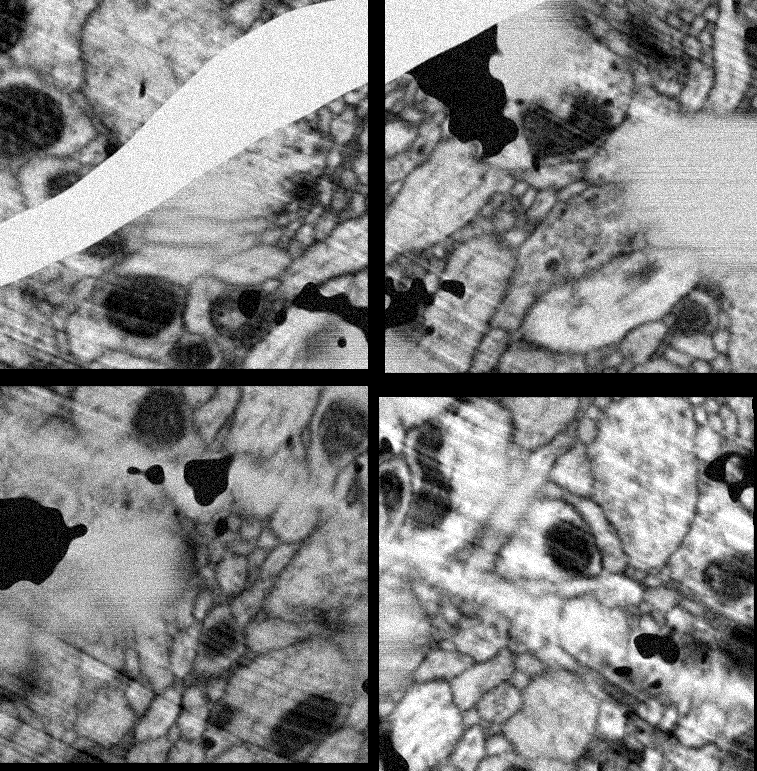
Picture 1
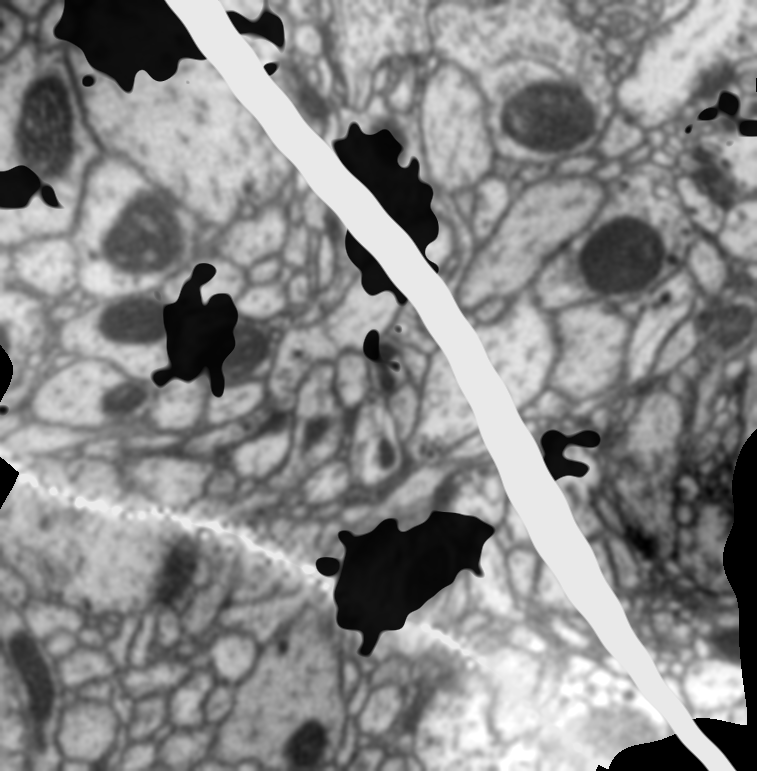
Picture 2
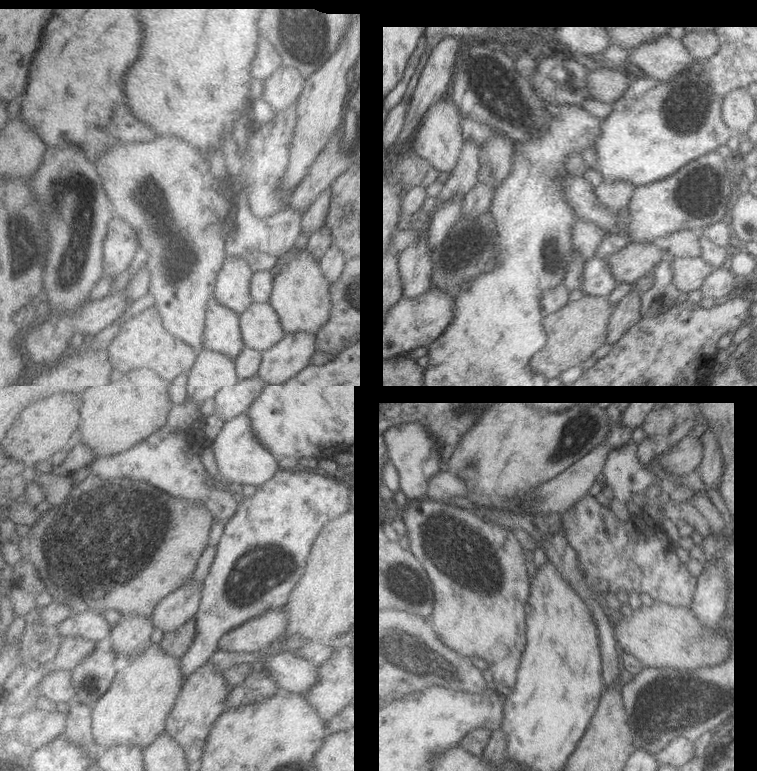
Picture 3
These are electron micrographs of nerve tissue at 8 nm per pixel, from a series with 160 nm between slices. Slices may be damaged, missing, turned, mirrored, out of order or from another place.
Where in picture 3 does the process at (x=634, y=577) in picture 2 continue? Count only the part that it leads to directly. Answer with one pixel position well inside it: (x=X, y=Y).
(x=637, y=259)

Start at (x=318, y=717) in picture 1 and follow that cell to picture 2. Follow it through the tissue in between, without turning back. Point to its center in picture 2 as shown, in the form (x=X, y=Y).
(x=291, y=714)

